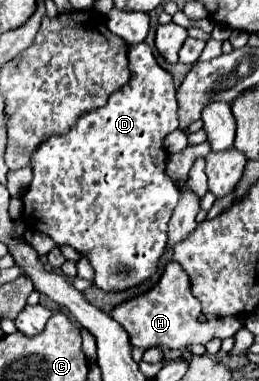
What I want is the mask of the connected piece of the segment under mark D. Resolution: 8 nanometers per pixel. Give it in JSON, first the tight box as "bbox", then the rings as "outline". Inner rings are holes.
{"bbox":[21,43,179,291],"outline":[[[137,43],[129,47],[129,69],[131,71],[131,79],[125,87],[117,89],[115,93],[109,95],[109,101],[99,107],[99,109],[93,109],[93,111],[87,111],[83,113],[77,123],[73,125],[73,129],[65,135],[51,135],[47,141],[43,141],[41,145],[35,147],[33,155],[31,155],[31,167],[33,167],[33,181],[31,185],[27,187],[27,191],[21,195],[21,201],[23,201],[23,215],[25,215],[25,221],[29,225],[31,231],[37,231],[37,233],[45,233],[49,235],[57,245],[71,245],[73,249],[77,249],[81,255],[85,255],[91,263],[91,267],[95,269],[95,285],[103,291],[125,291],[125,289],[131,289],[131,287],[137,287],[141,283],[145,283],[147,279],[151,279],[155,273],[157,273],[157,265],[159,265],[159,259],[165,251],[165,239],[167,239],[167,223],[173,215],[173,209],[177,207],[177,201],[179,201],[179,187],[173,183],[173,179],[167,175],[167,151],[163,147],[163,139],[175,131],[179,127],[179,115],[177,115],[177,99],[175,99],[175,83],[173,83],[173,77],[161,69],[153,57],[153,51],[147,43]],[[77,155],[83,159],[85,165],[89,167],[77,167]]]}

